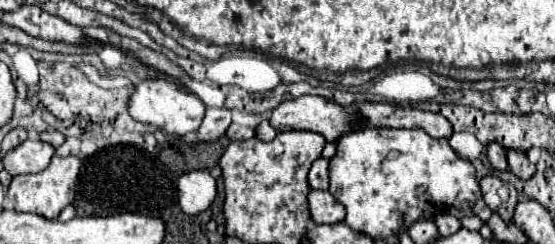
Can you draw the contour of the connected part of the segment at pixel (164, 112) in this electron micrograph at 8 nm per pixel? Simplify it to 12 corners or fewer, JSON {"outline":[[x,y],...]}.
{"outline":[[169,79],[137,83],[135,121],[187,135],[201,127],[205,103]]}

